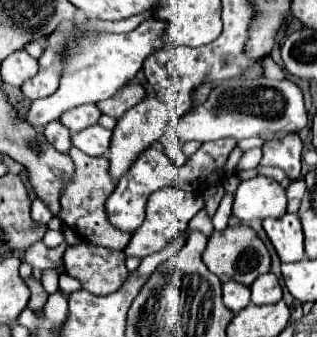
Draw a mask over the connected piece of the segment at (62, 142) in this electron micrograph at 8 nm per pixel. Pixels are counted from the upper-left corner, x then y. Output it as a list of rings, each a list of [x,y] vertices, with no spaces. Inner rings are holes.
[[[49,122],[45,126],[45,138],[59,150],[59,152],[67,152],[71,148],[71,132],[59,122]]]

